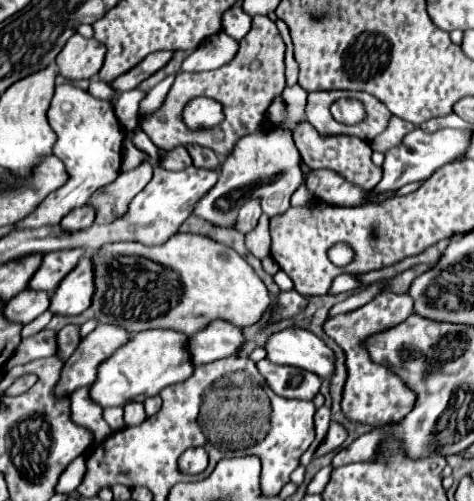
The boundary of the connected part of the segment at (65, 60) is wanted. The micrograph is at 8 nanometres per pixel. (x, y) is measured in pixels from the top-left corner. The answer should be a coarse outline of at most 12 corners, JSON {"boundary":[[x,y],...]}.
{"boundary":[[74,33],[56,57],[70,81],[100,71],[106,47]]}

